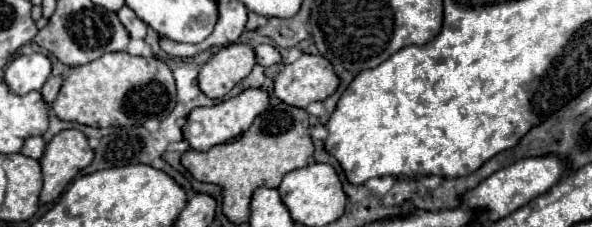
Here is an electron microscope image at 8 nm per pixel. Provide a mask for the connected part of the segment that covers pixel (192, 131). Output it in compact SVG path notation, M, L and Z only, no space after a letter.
M244 89L240 95L228 99L228 101L222 101L218 105L212 105L212 107L196 107L190 115L188 115L188 121L184 125L184 139L190 143L192 149L196 151L206 151L218 143L228 143L230 139L238 137L240 133L244 133L252 121L266 111L270 103L270 97L268 97L268 91L264 89Z

